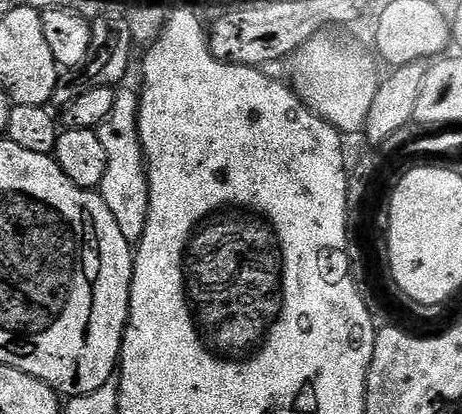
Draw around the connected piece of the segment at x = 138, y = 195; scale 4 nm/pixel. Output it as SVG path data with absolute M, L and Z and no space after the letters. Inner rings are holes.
M119 89L112 112L96 127L100 144L104 144L104 152L108 152L108 172L104 174L100 193L104 204L108 204L108 212L116 216L120 232L124 232L131 244L141 242L150 211L150 176L138 135L138 100L139 95L135 91L133 94L130 90Z

